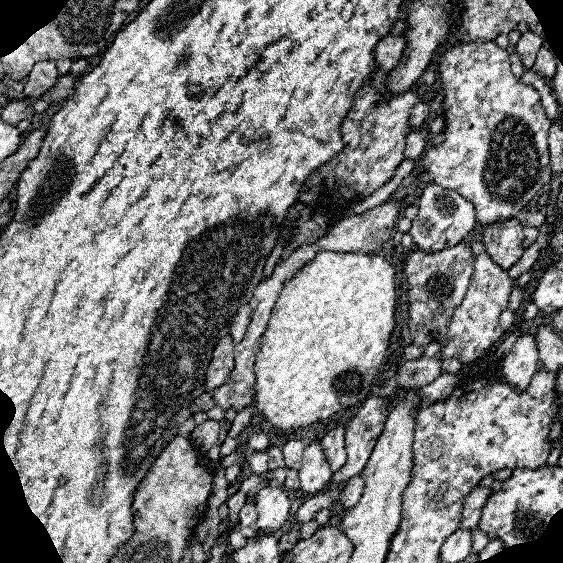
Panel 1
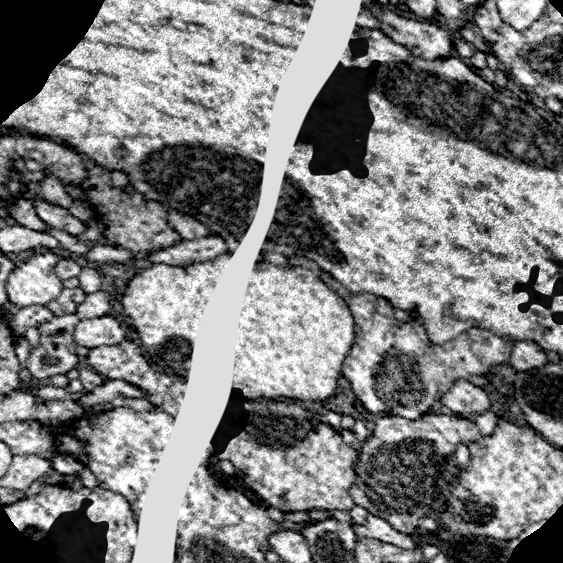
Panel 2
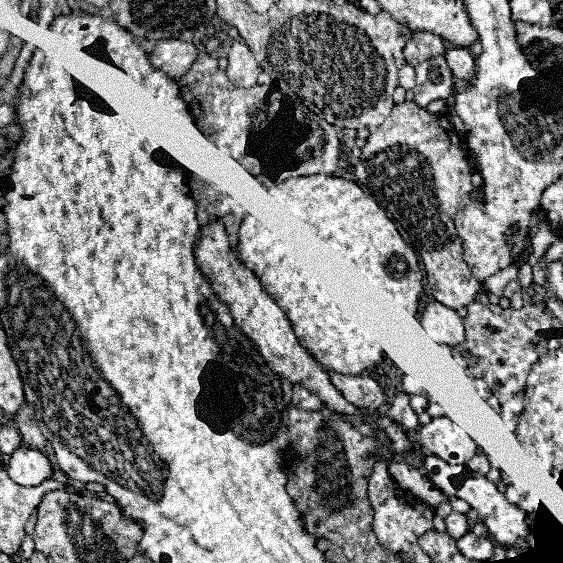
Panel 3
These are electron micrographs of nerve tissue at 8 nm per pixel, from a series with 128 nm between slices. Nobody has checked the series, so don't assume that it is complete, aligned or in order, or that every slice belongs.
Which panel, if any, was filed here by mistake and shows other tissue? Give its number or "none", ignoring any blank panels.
none

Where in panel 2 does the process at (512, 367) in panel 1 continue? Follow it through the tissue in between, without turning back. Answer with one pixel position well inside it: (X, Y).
(291, 549)

